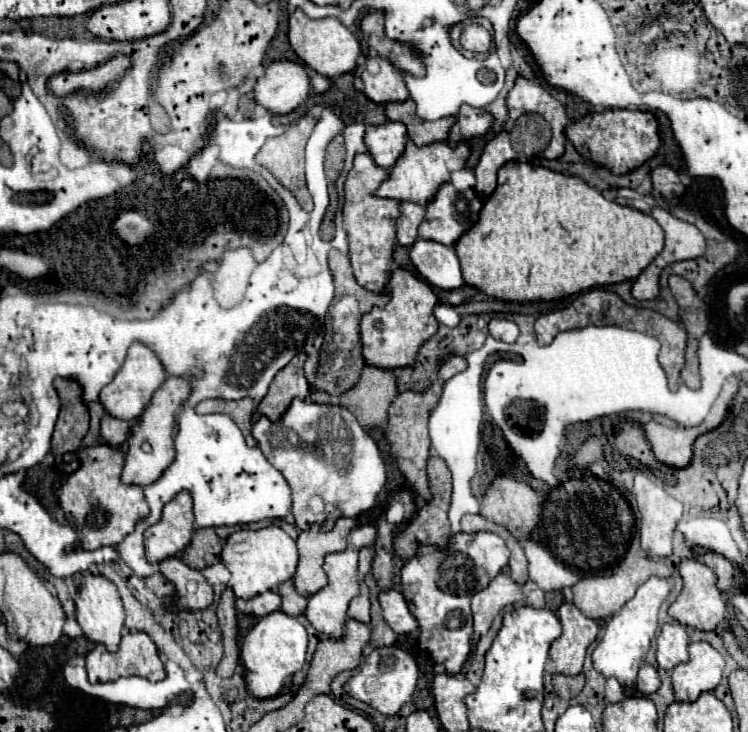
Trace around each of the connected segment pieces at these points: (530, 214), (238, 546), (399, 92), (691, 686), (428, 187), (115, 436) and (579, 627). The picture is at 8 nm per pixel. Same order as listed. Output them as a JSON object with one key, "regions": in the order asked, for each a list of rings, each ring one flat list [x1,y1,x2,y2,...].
{"regions":[[[508,162,508,164,502,166,502,170,498,172,498,186,496,186,494,194,484,200,478,222,470,230,466,230,466,234,462,234,454,244,454,250,456,250,458,262,462,266,462,276,464,276,466,284,482,290,490,298,518,302,558,300,558,298,564,298,564,296,578,294,582,290,590,290,594,286,598,288,598,286,604,286,604,284,634,280,652,262,652,258,656,258,656,254,660,254,662,248,664,248,664,230,660,228,660,224,652,216,642,214,640,210,634,210,634,208,628,208,628,206,620,206,612,200,606,200,596,188,590,188,582,178,564,176,564,174,552,172,552,170,542,168,542,166,532,166,528,162]],[[266,526,260,530,238,530,230,534,222,548,222,564,230,570,232,578,228,586,238,598,254,598,266,590,276,590,282,582,290,580,296,572,298,552,296,542,278,526]],[[378,58,380,70,370,74,364,66,358,66,354,72,354,84,360,92,364,92,370,100,386,104,386,102,404,102,408,98,408,90,404,86,402,72,398,72,388,60]],[[692,642,688,646,690,660,672,670,672,686,676,700,692,702,702,692,710,692,720,684,724,658,708,642]],[[408,142,402,156,390,168,388,178,380,184,380,188,374,194,380,196,380,198,392,198,392,200,398,200,398,202,406,200,406,202,426,206,434,198,440,184,448,182,450,174,454,170,464,168,464,162,466,162,468,154,470,154,470,150,464,142,456,144,454,148,450,148,446,142,432,142,432,144,426,144,422,148,418,148,414,142]],[[102,416,102,422,100,422,100,440,106,442,108,446,122,446,128,438,128,430,134,426,136,422,126,422,126,420,118,420,118,418,112,418,112,416]],[[564,602,556,614,562,624,562,636,552,642,550,660,554,662,556,672,564,676,580,674,586,650,598,636,598,622,584,616,568,602]]]}

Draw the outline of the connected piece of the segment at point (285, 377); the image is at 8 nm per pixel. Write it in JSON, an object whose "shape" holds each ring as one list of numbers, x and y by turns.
{"shape":[[304,354,292,358,292,362,274,376,268,394,258,404,258,412,264,414,270,422,278,422,294,398,304,400,310,394,310,384,302,368,304,360]]}

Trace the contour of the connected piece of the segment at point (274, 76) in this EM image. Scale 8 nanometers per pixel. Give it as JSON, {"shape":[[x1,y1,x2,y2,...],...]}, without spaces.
{"shape":[[278,60,266,68,264,78,254,86,256,104,274,114,288,114,300,106,310,92,310,80,296,62]]}

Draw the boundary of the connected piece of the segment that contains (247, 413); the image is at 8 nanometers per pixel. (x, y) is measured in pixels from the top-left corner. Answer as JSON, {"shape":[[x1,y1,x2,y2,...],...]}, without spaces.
{"shape":[[242,398,242,400,204,400,194,408,198,414,226,414,230,416,236,426,242,430,246,444,248,446,256,446,256,440,252,438,252,412,254,412,254,402,250,398]]}

